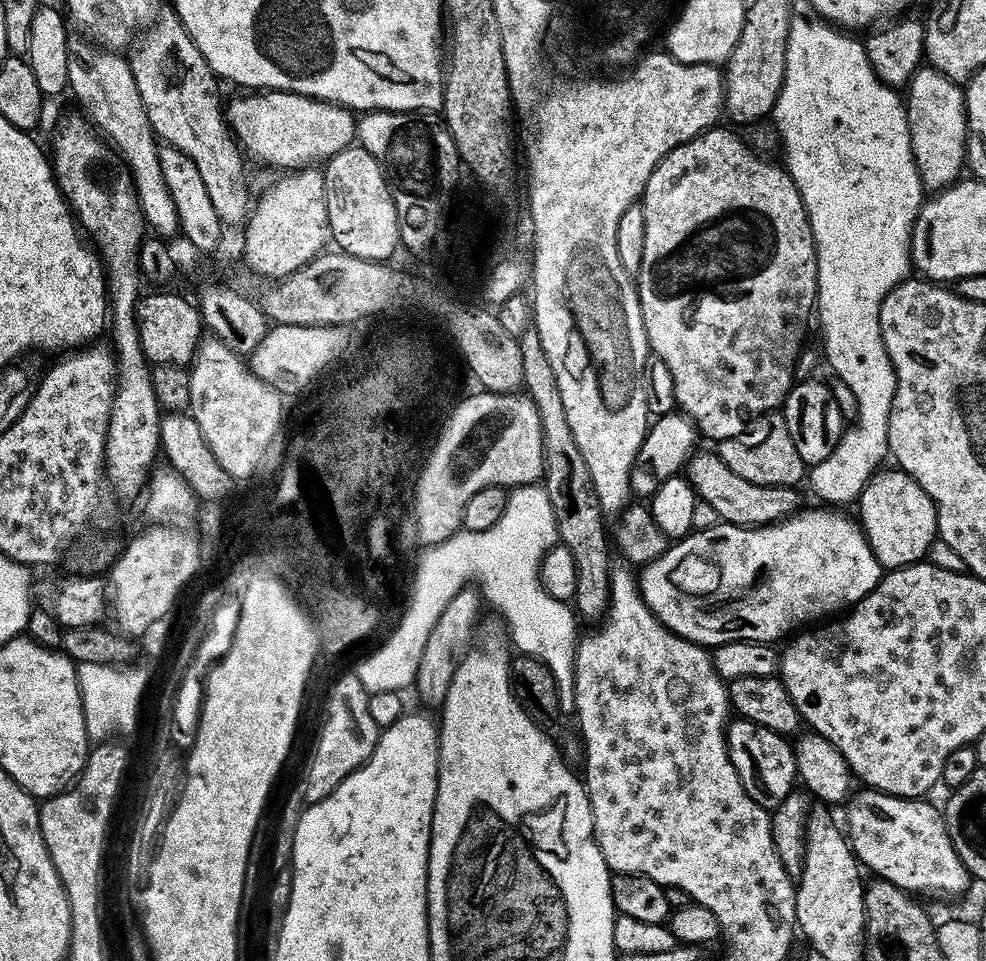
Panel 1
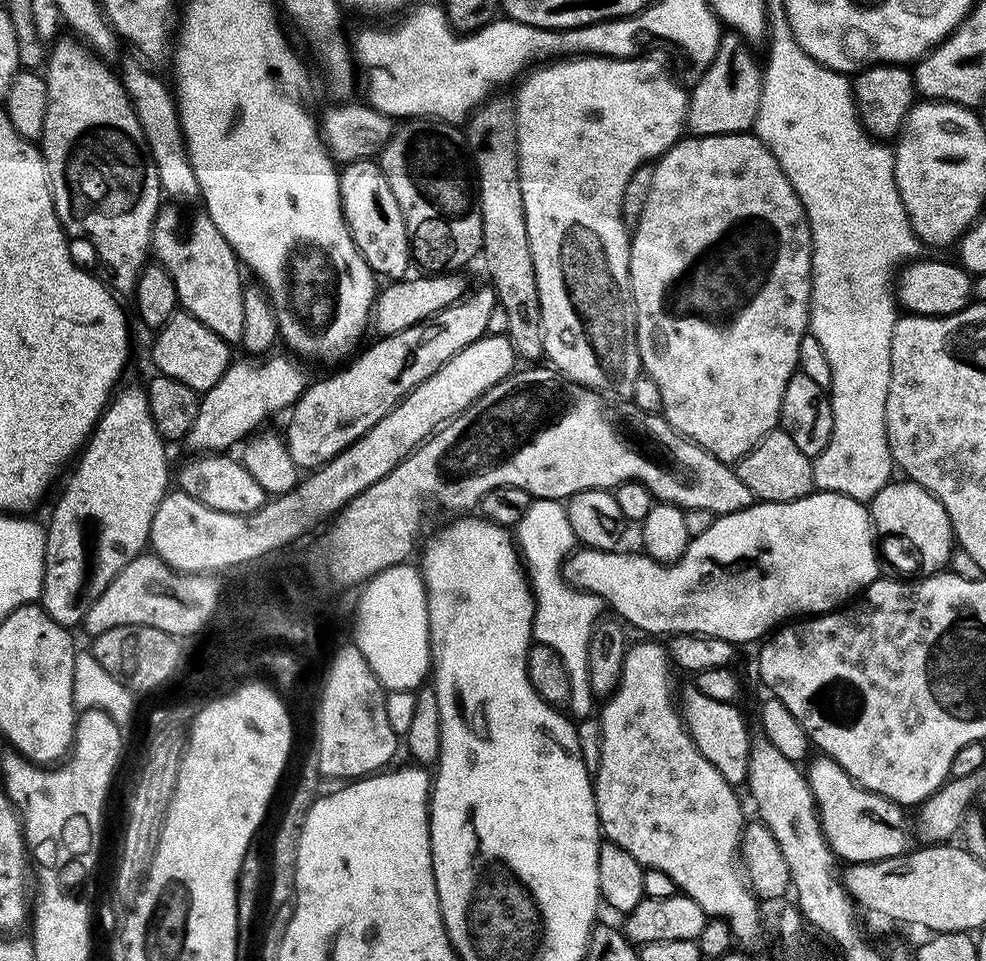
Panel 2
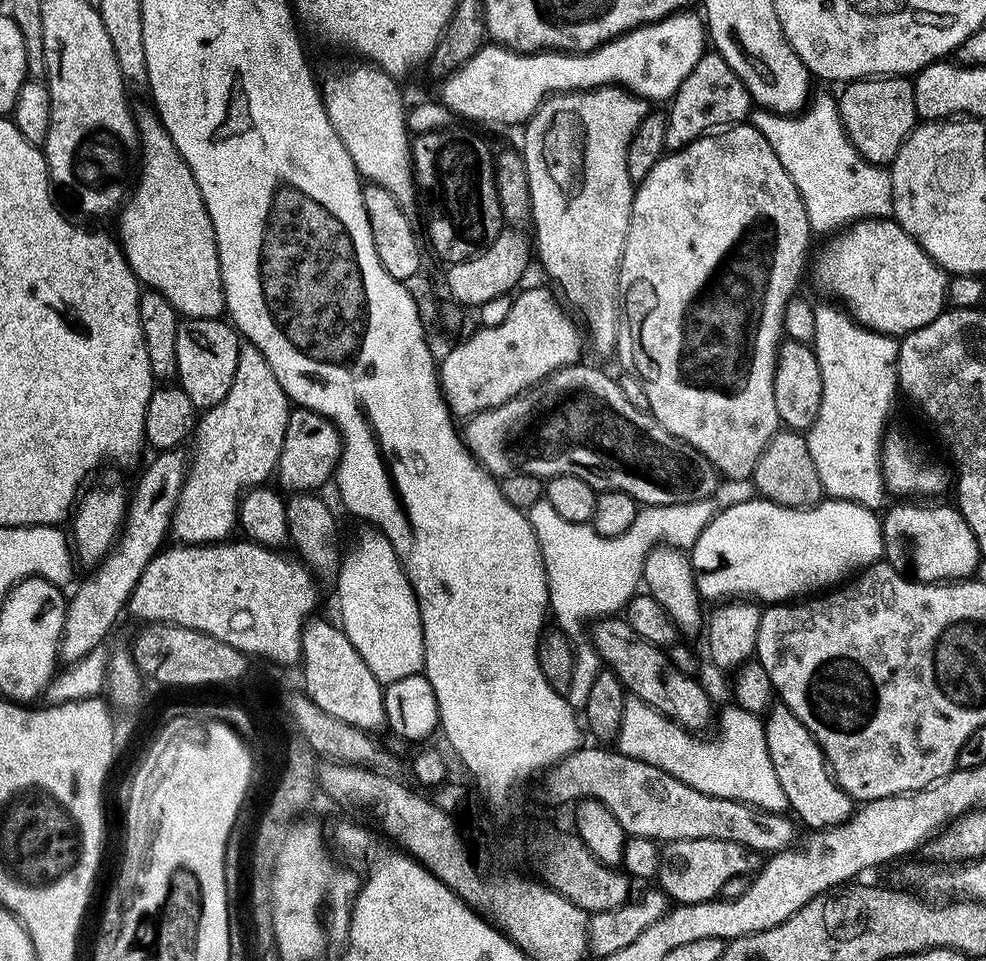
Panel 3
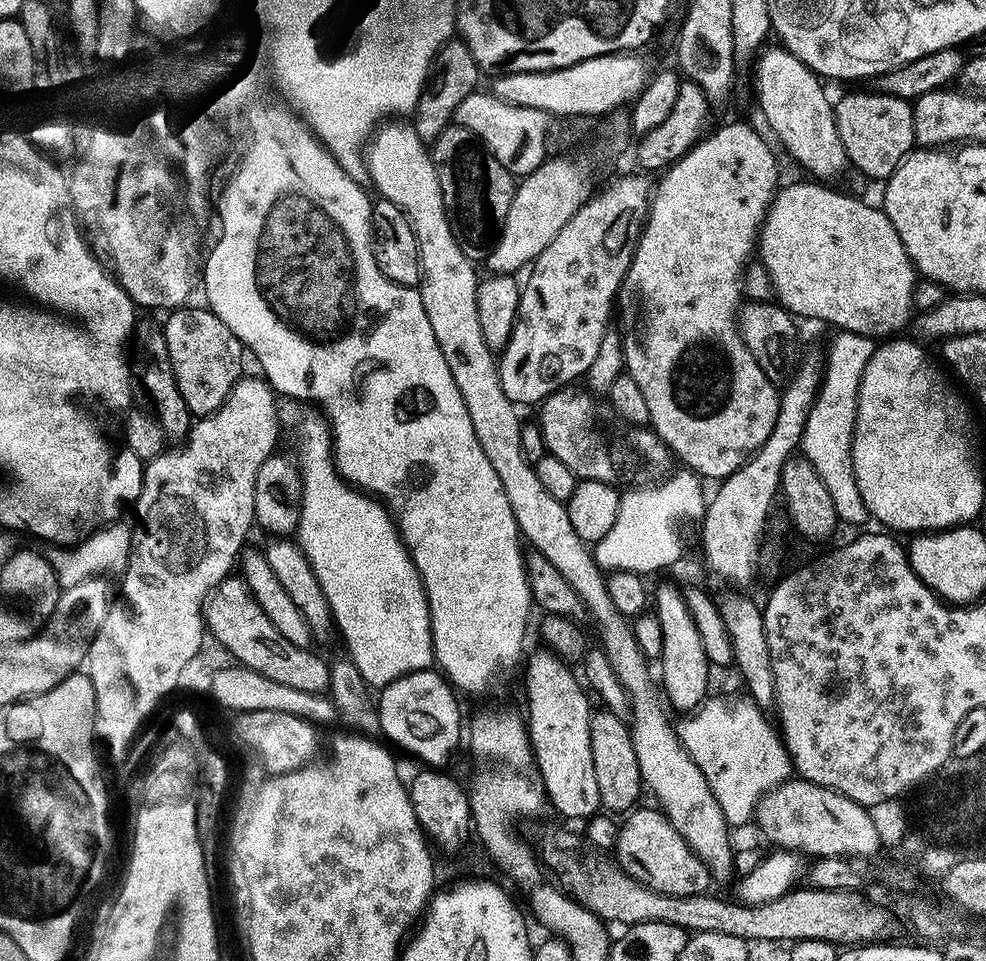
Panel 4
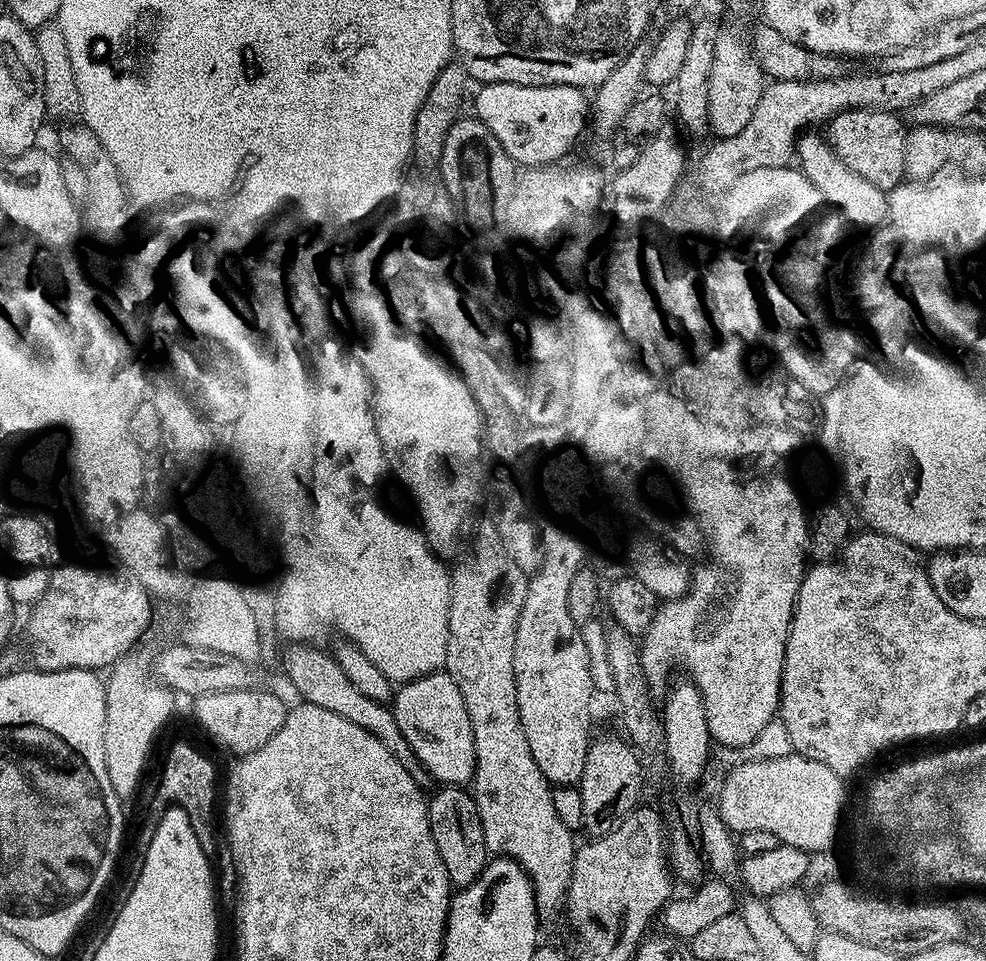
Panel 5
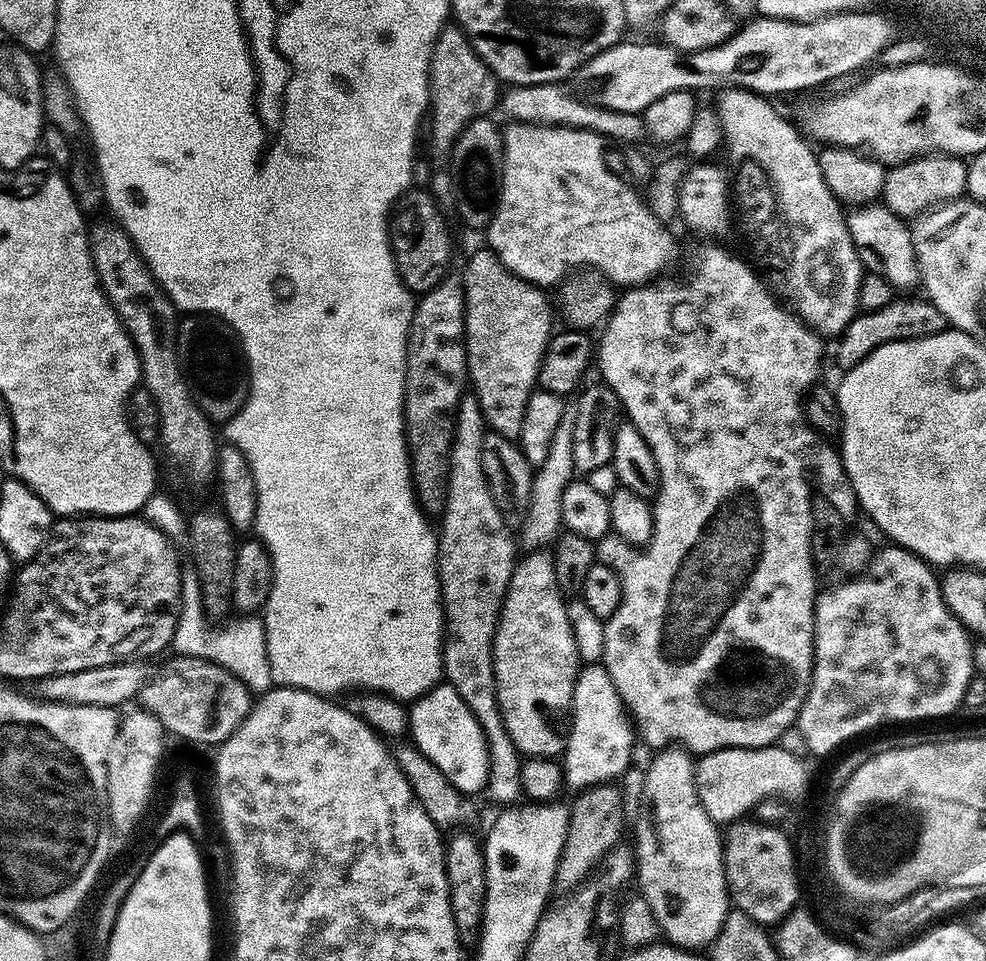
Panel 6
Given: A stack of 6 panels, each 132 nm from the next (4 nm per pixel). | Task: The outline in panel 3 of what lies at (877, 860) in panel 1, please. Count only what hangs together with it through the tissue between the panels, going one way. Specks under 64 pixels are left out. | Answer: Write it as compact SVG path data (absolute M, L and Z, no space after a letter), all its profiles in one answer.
M776 702L769 707L763 717L766 748L778 776L778 783L788 799L788 807L796 811L795 819L801 825L809 824L809 829L823 830L843 824L854 811L854 801L843 792L828 766L820 744L806 730L806 726L787 706Z

